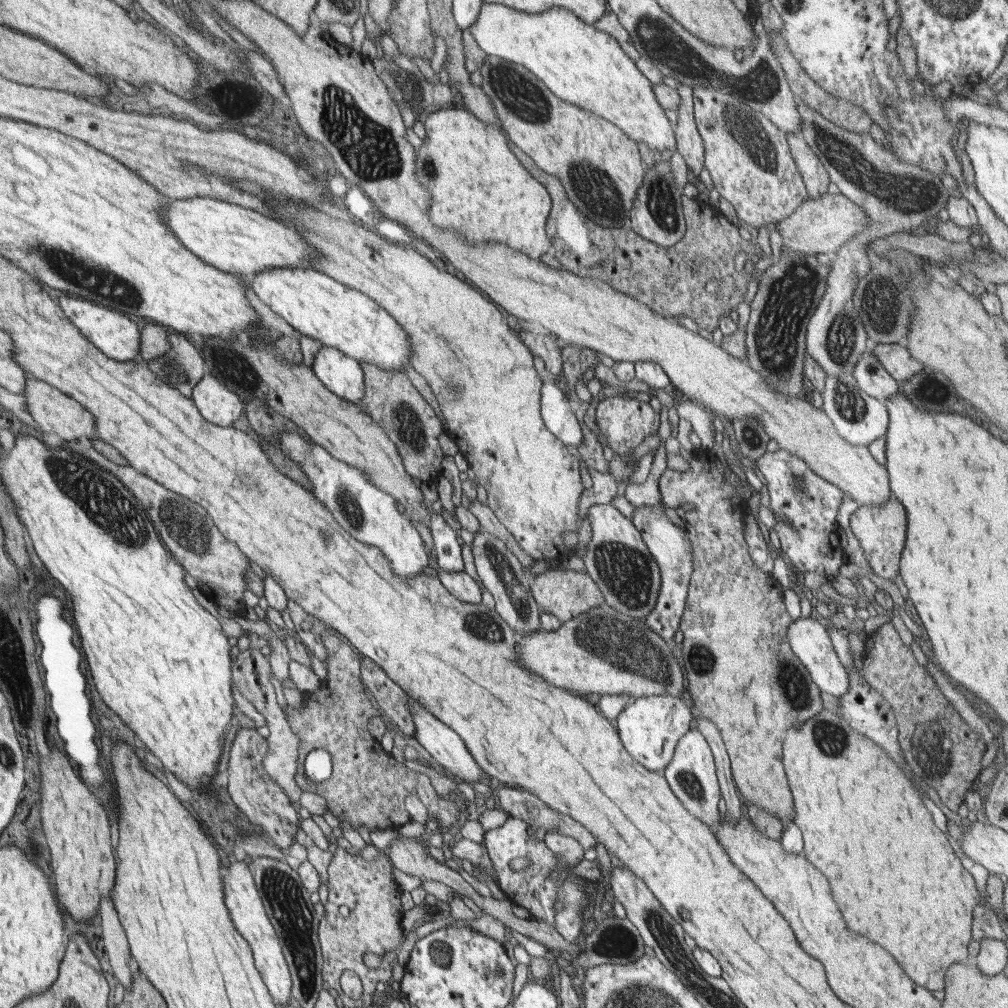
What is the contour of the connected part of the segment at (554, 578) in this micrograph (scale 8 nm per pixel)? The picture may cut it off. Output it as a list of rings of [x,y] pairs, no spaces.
[[[562,567],[548,569],[532,579],[530,588],[538,608],[553,614],[561,623],[605,604],[598,584],[584,571],[576,572],[576,570],[566,570]]]

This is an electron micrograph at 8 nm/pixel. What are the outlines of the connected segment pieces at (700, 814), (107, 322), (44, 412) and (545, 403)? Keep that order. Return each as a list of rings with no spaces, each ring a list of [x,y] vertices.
[[[689,729],[680,738],[675,746],[672,760],[665,766],[662,772],[668,781],[673,793],[680,799],[680,802],[692,813],[697,816],[704,824],[712,826],[716,824],[720,816],[721,788],[717,777],[715,758],[711,751],[711,746],[704,738],[699,729]]]
[[[60,296],[60,306],[63,306],[64,314],[82,333],[90,339],[108,358],[120,360],[126,360],[126,358],[136,358],[138,356],[138,346],[141,346],[142,350],[142,336],[141,330],[138,330],[138,326],[134,324],[134,321],[128,320],[126,316],[122,316],[122,313],[114,312],[111,307],[104,308],[104,306],[96,306],[92,304],[92,301],[87,299],[78,300],[68,296]]]
[[[26,374],[27,384],[25,404],[32,418],[40,425],[42,433],[54,432],[62,438],[65,443],[77,438],[88,438],[89,440],[98,438],[98,427],[95,415],[91,413],[82,403],[73,399],[70,395],[64,394],[51,384],[37,379],[32,374]]]
[[[543,382],[541,388],[541,417],[544,424],[566,446],[578,447],[583,441],[582,429],[574,415],[575,405],[553,382]]]

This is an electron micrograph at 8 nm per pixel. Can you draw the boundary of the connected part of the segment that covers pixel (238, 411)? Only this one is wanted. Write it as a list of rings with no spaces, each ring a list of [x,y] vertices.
[[[209,373],[193,388],[191,398],[203,417],[218,426],[232,426],[246,409],[242,397]]]

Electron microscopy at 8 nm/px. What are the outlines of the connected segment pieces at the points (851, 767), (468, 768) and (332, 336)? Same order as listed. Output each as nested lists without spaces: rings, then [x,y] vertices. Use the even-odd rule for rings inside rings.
[[[822,709],[810,720],[804,721],[798,728],[788,730],[786,738],[783,738],[783,765],[787,774],[788,784],[793,796],[795,818],[793,822],[799,826],[804,834],[804,854],[806,858],[830,880],[832,892],[836,896],[836,902],[844,914],[844,920],[850,930],[870,938],[872,942],[878,942],[884,950],[888,950],[902,967],[902,970],[918,986],[924,986],[928,990],[942,990],[945,988],[945,976],[947,970],[956,963],[969,962],[968,944],[972,939],[972,923],[974,907],[982,903],[980,892],[972,874],[960,863],[954,848],[950,845],[948,836],[938,830],[934,824],[930,812],[926,810],[924,802],[911,780],[906,777],[904,771],[892,762],[888,753],[877,745],[872,739],[857,733],[840,714]]]
[[[408,698],[409,711],[415,724],[415,738],[431,754],[432,758],[440,764],[444,770],[448,770],[457,776],[462,784],[469,787],[478,782],[482,776],[483,769],[474,760],[472,753],[468,750],[460,735],[438,720],[432,713],[429,713],[424,706],[418,704],[414,698]]]
[[[312,267],[264,269],[255,274],[252,290],[272,309],[272,312],[282,316],[300,334],[320,340],[324,347],[338,349],[359,363],[368,362],[378,366],[380,370],[404,372],[406,366],[410,364],[411,344],[396,319],[368,295],[330,278],[327,274],[322,274]]]

